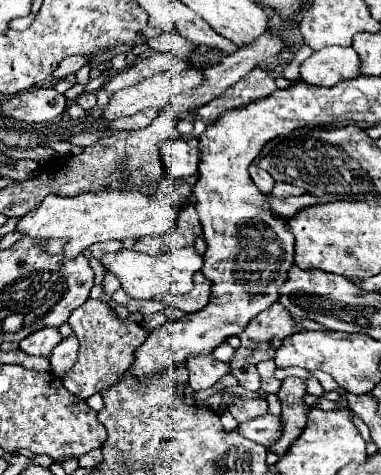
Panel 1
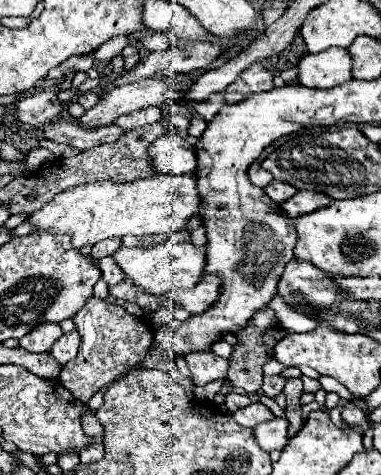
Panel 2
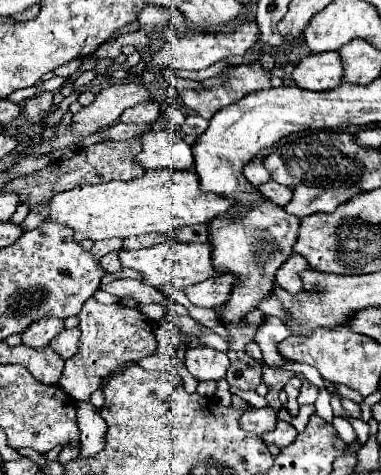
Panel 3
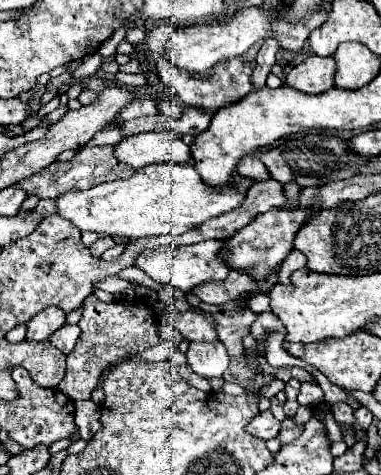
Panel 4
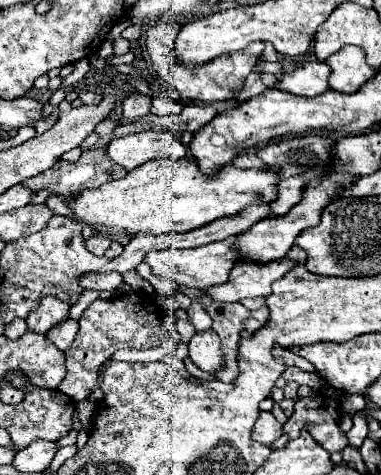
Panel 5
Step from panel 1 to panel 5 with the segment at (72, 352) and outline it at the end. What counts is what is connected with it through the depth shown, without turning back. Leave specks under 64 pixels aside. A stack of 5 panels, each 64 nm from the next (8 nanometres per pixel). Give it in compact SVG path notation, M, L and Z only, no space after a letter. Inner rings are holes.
M64 320L64 322L60 322L56 328L52 328L46 336L54 342L56 348L68 350L68 348L72 346L72 342L76 340L76 334L78 334L78 322L74 322L74 320Z

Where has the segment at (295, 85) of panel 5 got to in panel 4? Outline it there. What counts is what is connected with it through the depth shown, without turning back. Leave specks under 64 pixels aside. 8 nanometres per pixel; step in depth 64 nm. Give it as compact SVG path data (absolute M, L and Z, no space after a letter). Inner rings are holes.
M310 56L286 76L286 84L308 94L320 94L334 88L336 62L334 56Z

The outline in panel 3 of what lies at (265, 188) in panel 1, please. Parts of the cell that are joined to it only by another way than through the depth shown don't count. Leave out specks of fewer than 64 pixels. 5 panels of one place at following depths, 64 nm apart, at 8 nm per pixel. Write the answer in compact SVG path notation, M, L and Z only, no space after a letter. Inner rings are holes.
M254 160L254 162L250 162L250 166L246 166L244 168L244 176L254 184L254 186L260 186L260 184L264 184L264 182L268 182L270 180L270 172L262 166L262 160Z

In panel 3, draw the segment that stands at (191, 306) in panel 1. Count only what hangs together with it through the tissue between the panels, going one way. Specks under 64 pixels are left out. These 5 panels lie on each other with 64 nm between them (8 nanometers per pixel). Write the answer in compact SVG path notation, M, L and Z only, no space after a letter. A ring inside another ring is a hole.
M232 274L212 276L212 278L192 286L192 290L186 290L186 296L198 308L216 308L228 300L234 280L236 278Z

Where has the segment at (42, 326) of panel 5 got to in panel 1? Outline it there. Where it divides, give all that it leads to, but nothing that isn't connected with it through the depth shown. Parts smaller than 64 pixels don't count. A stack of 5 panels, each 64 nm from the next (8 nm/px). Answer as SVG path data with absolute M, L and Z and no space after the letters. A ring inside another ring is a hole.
M42 328L38 332L32 332L32 336L26 336L20 342L20 350L24 350L26 354L48 358L52 354L52 348L60 344L60 340L62 338L58 334L58 328Z

